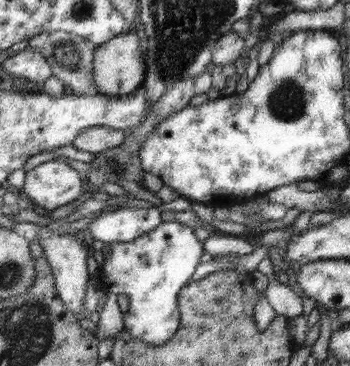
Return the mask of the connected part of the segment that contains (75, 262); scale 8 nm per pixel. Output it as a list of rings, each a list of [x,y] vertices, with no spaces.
[[[40,230],[40,245],[43,248],[44,257],[51,265],[52,273],[55,274],[55,287],[59,291],[59,296],[69,306],[72,313],[78,314],[85,313],[88,316],[88,308],[86,308],[86,301],[84,294],[86,290],[90,290],[88,280],[90,280],[90,272],[86,270],[86,254],[84,248],[76,242],[76,237],[70,235],[59,234],[58,231]]]

